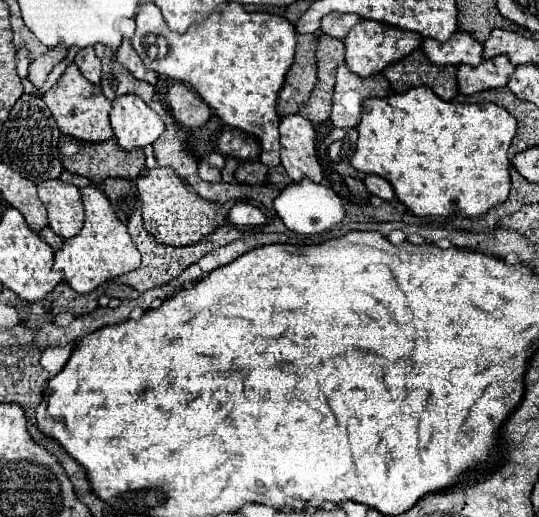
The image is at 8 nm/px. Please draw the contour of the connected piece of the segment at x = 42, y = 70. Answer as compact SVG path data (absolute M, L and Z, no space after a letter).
M63 45L49 49L45 55L39 55L35 61L31 61L31 65L29 65L29 77L27 79L33 85L37 85L37 87L43 85L45 79L47 79L47 75L53 71L53 67L57 63L61 63L65 59L65 55L67 55L67 49Z

